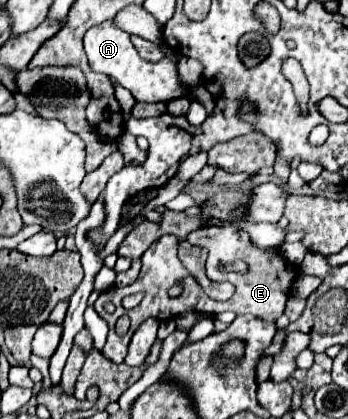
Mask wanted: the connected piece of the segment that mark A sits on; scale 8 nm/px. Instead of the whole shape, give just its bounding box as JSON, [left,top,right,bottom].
[84,21,182,103]

